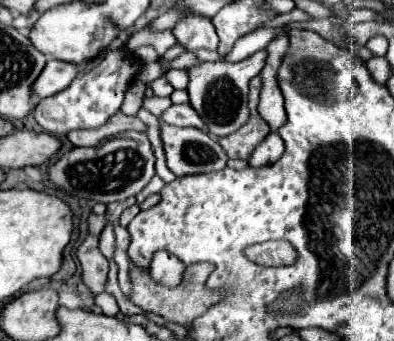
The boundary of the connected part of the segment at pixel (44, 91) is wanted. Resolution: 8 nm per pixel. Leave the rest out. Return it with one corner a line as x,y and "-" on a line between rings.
49,60
43,68
43,72
39,74
39,78
33,82
33,96
37,94
39,98
47,98
53,96
61,90
65,90
73,78
81,72
79,66
61,62
61,60

